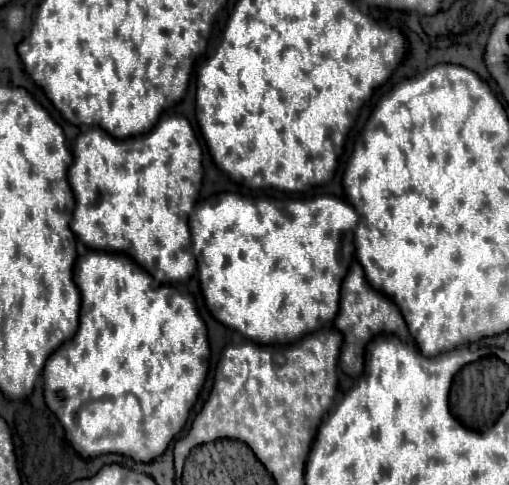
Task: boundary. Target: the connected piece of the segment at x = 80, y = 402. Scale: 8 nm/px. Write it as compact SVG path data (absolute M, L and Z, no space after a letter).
M88 252L82 256L76 266L74 266L74 284L80 290L82 296L82 308L80 308L80 326L76 336L60 346L46 362L44 366L44 398L48 408L56 414L60 420L68 442L74 446L74 450L84 458L84 460L94 460L96 456L102 454L122 454L122 456L134 456L136 462L152 462L154 458L162 456L166 448L175 439L176 434L182 430L182 426L188 420L188 414L198 398L198 392L204 384L206 372L208 372L208 340L206 340L206 326L202 318L198 316L194 298L188 294L180 294L174 286L160 286L156 284L146 270L142 270L138 264L134 264L128 256L124 254L110 254L110 252Z

